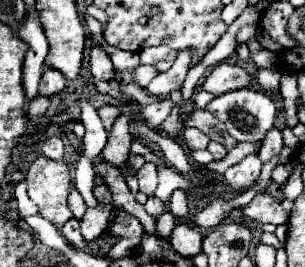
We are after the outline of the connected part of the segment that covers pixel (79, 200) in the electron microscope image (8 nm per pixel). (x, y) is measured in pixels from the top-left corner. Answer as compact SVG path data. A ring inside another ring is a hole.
M71 187L71 191L69 191L69 209L73 211L73 217L77 217L77 219L81 219L85 209L87 209L81 193L75 187Z

